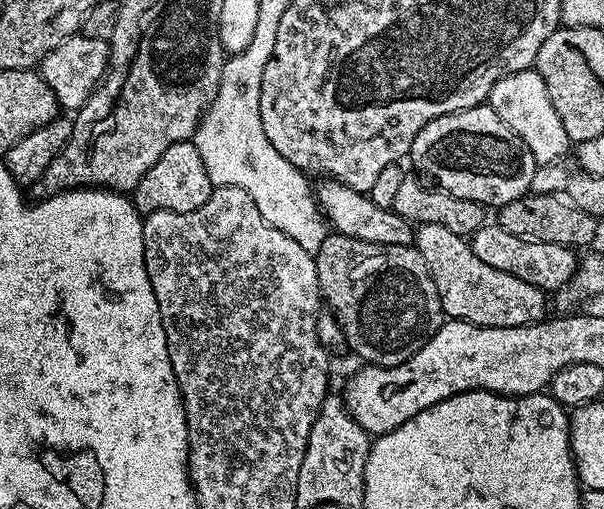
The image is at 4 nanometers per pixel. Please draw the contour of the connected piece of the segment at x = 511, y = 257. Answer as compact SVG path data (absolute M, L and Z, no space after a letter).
M497 225L478 228L469 236L468 246L473 255L484 261L484 265L512 273L512 277L520 277L520 281L528 281L546 293L551 293L556 287L565 288L576 271L576 255L571 248L562 247L558 243L535 243L533 239L512 237L512 233L504 233L504 229Z

